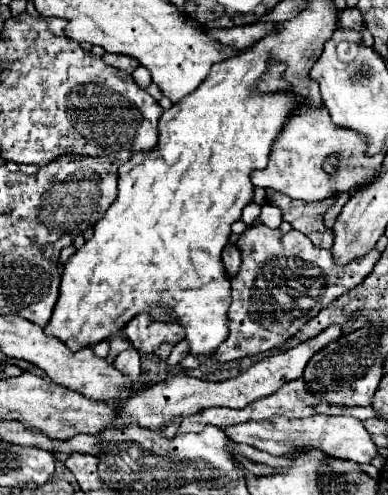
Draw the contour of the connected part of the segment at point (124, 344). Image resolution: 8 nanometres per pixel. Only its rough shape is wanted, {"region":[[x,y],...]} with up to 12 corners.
{"region":[[109,339],[109,365],[121,351],[129,349],[127,339]]}

